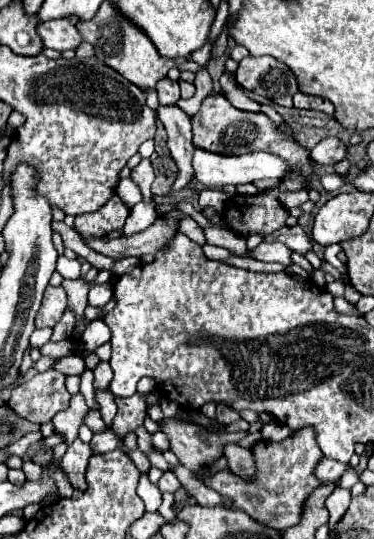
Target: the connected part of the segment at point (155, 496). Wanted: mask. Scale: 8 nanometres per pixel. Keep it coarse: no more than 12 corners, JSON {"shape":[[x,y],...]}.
{"shape":[[139,479],[139,497],[147,511],[157,511],[161,505],[161,491],[147,479]]}

